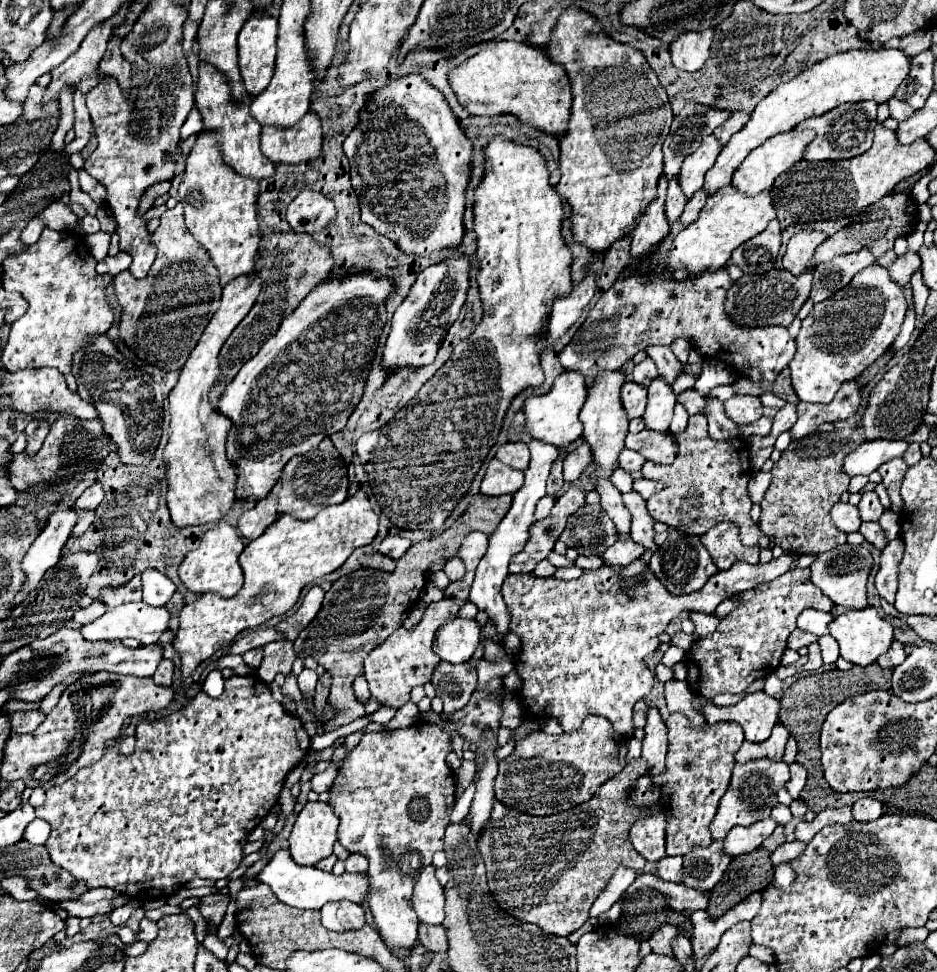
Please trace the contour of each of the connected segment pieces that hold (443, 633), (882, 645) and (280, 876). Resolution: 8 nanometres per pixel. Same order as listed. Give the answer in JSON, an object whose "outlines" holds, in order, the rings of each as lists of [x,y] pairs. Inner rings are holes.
{"outlines":[[[[455,617],[447,625],[439,627],[433,641],[433,651],[449,663],[469,661],[479,643],[479,635],[481,627],[477,619]]],[[[865,607],[865,609],[851,609],[851,611],[845,611],[841,613],[839,617],[835,617],[831,623],[829,623],[829,631],[831,635],[837,639],[839,643],[839,651],[841,651],[841,657],[847,659],[849,663],[855,663],[855,665],[871,665],[879,655],[883,655],[891,641],[893,641],[893,627],[887,619],[883,619],[875,607]]],[[[277,851],[269,863],[263,867],[259,873],[259,881],[267,883],[277,899],[285,905],[297,907],[297,909],[321,909],[321,905],[329,901],[353,901],[353,903],[363,903],[369,897],[369,877],[367,873],[343,873],[343,875],[333,875],[327,871],[319,871],[315,867],[301,867],[293,861],[289,851]]]]}

